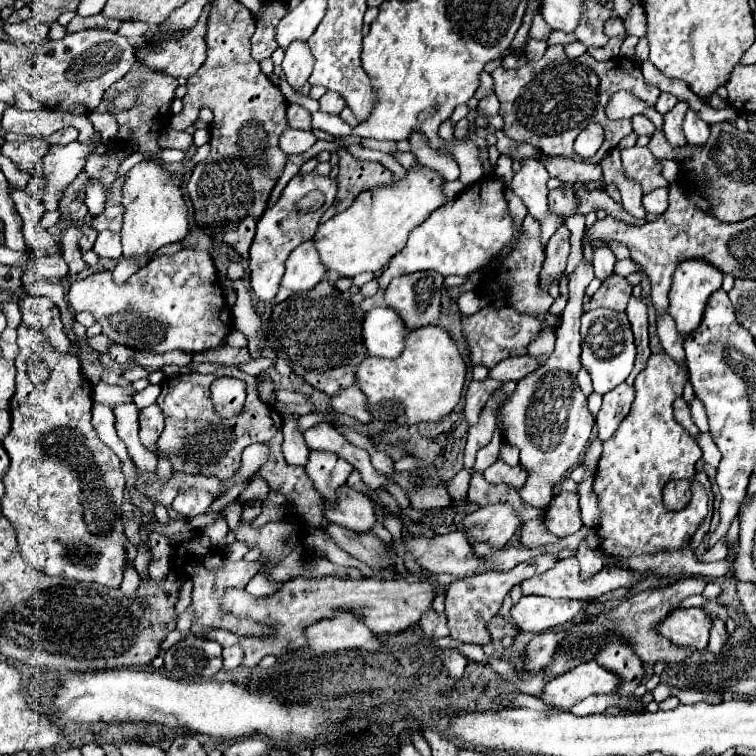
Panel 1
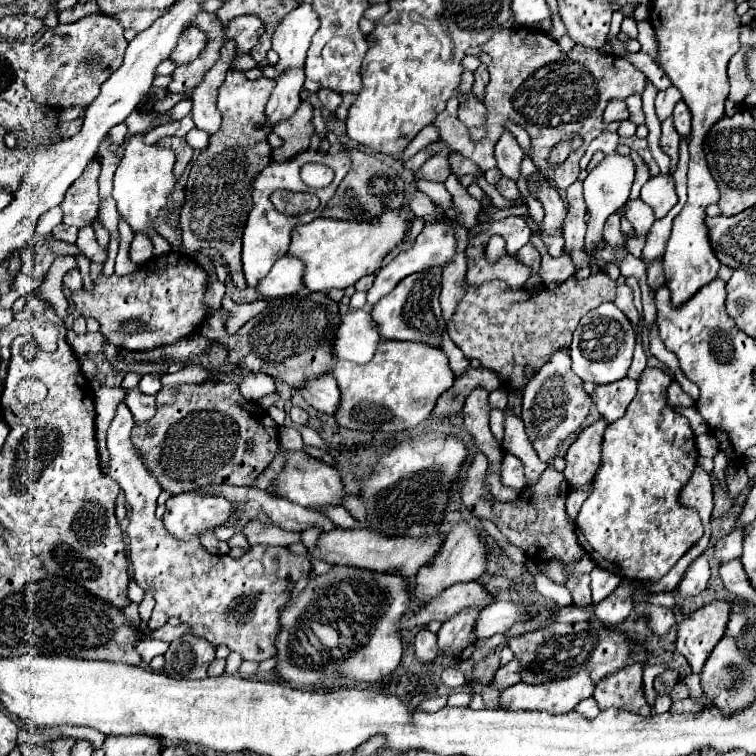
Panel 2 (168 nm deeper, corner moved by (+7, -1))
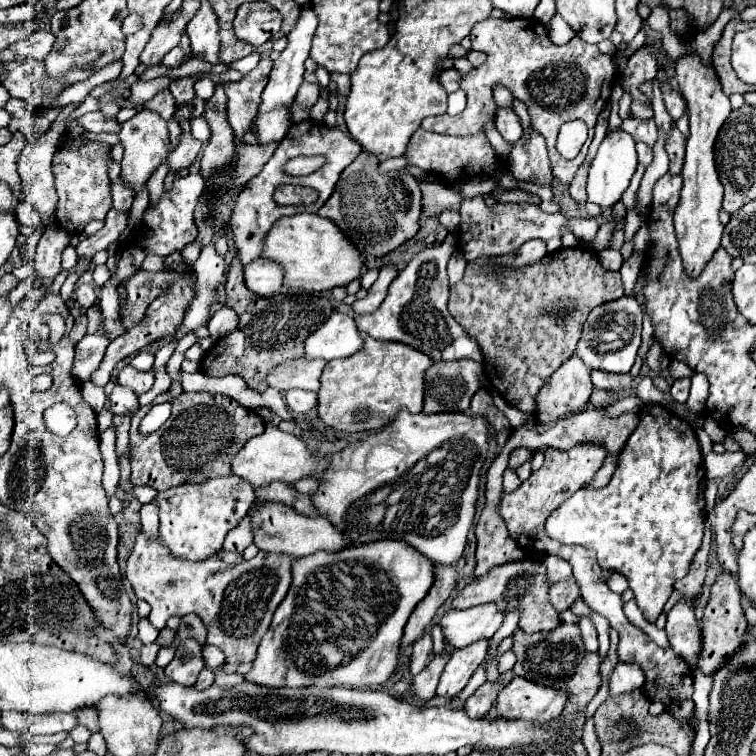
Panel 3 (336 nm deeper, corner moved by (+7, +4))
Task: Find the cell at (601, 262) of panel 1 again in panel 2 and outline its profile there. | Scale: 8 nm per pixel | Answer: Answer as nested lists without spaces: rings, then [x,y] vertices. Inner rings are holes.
[[[620,154],[606,156],[584,180],[584,200],[588,206],[588,214],[590,214],[588,232],[586,232],[588,254],[594,254],[596,250],[602,248],[602,226],[610,214],[614,214],[620,206],[626,204],[632,180],[634,180],[634,164],[628,156],[620,156]]]

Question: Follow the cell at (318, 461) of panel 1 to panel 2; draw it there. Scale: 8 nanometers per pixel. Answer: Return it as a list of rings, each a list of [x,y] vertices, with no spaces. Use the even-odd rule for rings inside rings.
[[[280,426],[280,444],[288,450],[298,450],[298,452],[306,452],[304,450],[304,442],[302,442],[302,436],[296,428],[292,426]]]

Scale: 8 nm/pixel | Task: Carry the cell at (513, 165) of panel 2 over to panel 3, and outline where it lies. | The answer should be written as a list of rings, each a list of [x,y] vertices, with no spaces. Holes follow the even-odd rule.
[[[496,107],[496,127],[508,143],[516,143],[522,137],[522,125],[512,107]]]

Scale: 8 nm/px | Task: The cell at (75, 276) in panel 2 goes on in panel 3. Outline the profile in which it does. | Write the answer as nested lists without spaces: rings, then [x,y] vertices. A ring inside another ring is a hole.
[[[78,285],[76,287],[76,303],[82,307],[82,309],[90,309],[96,301],[96,291],[92,285]]]

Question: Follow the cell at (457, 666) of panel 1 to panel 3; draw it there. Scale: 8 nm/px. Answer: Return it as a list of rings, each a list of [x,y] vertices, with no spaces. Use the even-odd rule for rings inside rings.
[[[488,639],[476,641],[460,651],[456,649],[450,655],[448,665],[444,667],[436,695],[440,695],[440,697],[458,695],[464,689],[464,685],[468,683],[470,675],[476,671],[476,667],[486,659],[486,653],[488,653]]]

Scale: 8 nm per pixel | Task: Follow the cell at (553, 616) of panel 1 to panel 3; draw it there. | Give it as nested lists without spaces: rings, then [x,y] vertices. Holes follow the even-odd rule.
[[[484,603],[470,609],[448,609],[438,621],[444,641],[454,649],[462,649],[478,639],[490,639],[502,625],[504,613],[496,605]]]

